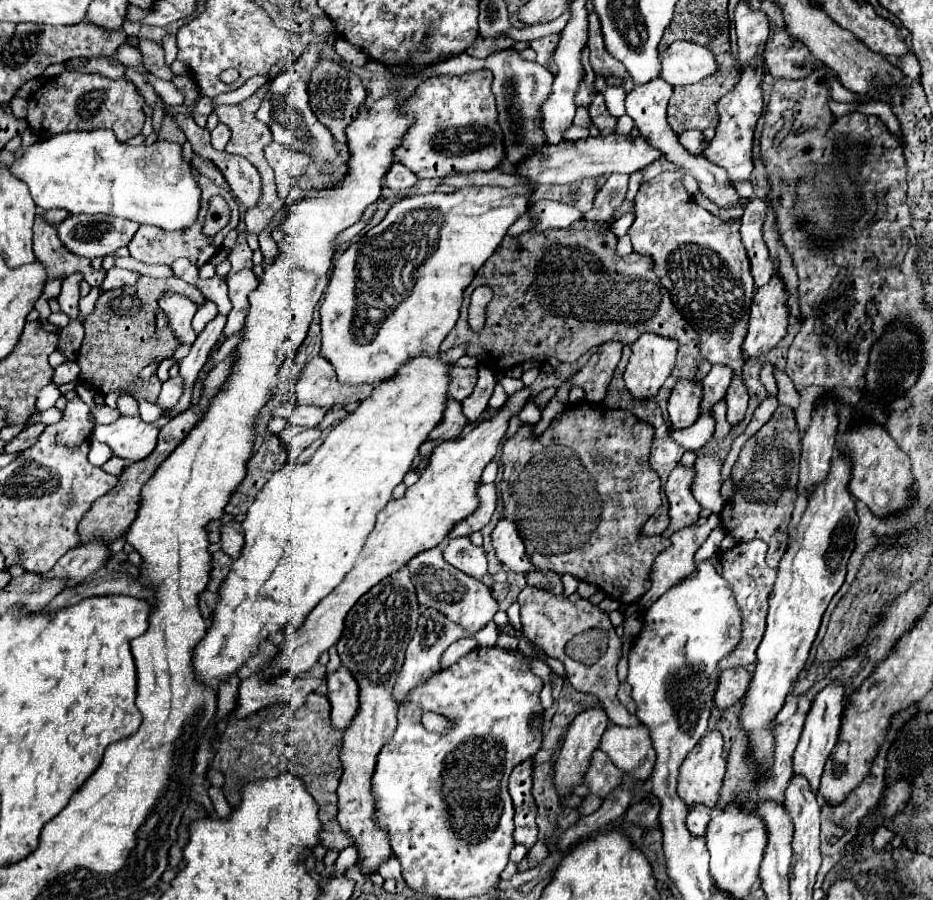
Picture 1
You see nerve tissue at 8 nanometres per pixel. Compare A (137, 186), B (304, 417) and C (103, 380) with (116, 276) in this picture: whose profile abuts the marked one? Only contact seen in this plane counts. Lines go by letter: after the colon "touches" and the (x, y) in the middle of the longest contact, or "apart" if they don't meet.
A: apart
B: apart
C: touches (122, 287)

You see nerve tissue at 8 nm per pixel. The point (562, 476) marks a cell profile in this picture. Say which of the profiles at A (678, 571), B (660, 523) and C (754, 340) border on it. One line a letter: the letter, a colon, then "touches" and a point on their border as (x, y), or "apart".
A: touches (651, 569)
B: touches (648, 519)
C: apart

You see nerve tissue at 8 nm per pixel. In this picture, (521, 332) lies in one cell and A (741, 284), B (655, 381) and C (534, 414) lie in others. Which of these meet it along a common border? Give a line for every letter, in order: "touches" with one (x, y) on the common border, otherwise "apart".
A: touches (668, 293)
B: touches (656, 333)
C: apart

